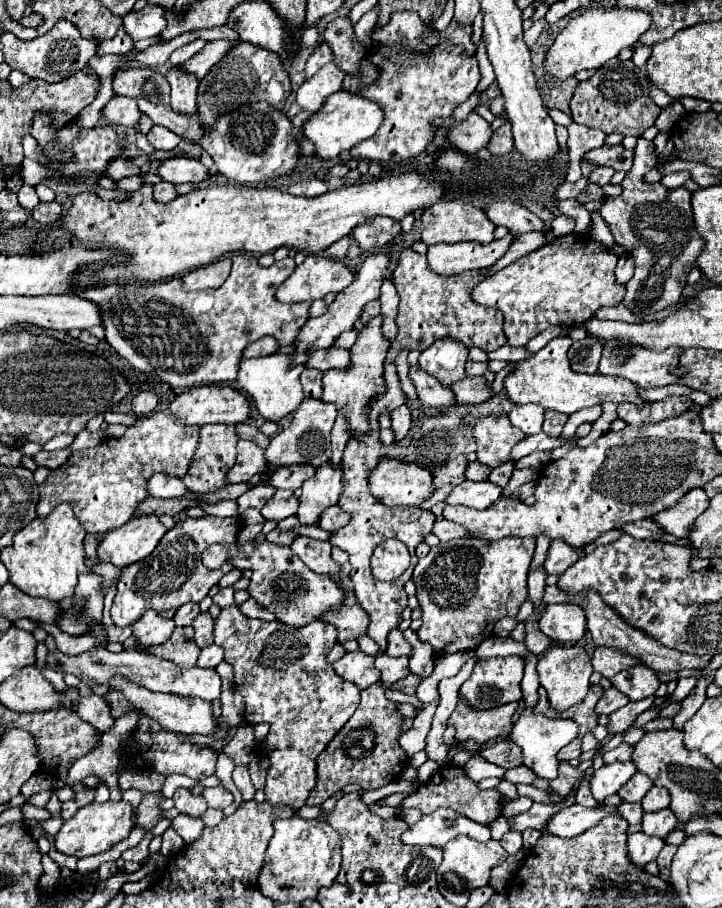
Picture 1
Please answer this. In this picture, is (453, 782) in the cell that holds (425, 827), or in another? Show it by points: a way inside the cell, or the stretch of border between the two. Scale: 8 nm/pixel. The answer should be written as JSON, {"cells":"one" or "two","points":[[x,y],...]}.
{"cells":"two","points":[[424,814],[434,812],[438,808],[451,808],[458,812],[458,814],[478,822],[478,824],[489,825]]}

